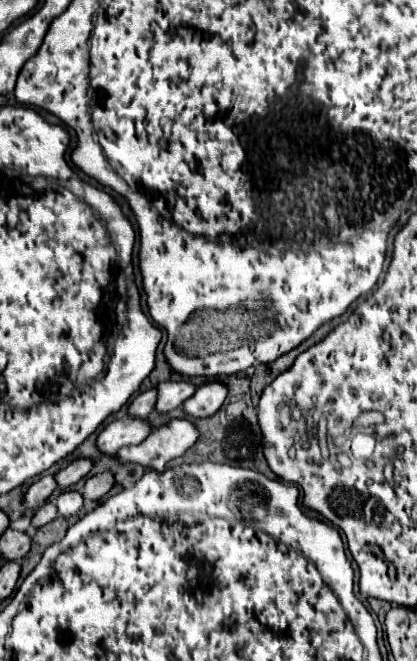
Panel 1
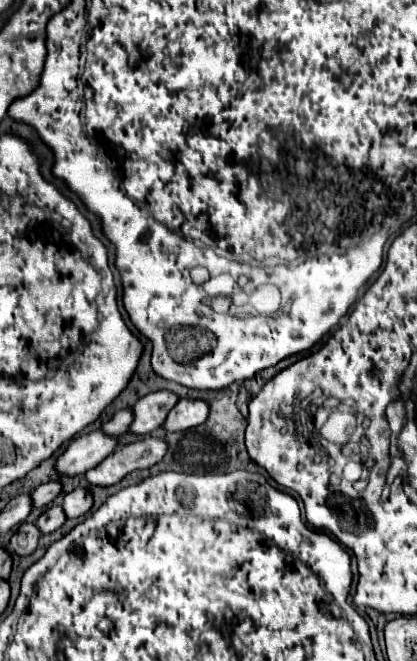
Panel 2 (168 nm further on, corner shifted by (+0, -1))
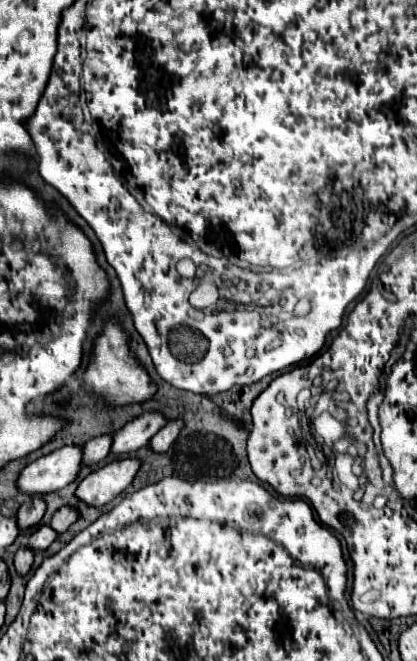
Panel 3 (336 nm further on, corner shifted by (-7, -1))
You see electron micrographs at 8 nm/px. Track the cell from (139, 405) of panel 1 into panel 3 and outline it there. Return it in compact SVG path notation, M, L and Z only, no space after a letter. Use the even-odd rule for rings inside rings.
M101 434L101 436L93 438L93 440L89 440L85 444L85 452L83 452L85 466L101 462L111 452L111 444L113 444L113 436L111 434Z

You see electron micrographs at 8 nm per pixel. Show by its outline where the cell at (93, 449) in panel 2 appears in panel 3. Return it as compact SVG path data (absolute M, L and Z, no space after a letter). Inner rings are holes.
M63 446L27 464L19 474L19 488L27 494L47 494L75 482L83 470L83 446Z

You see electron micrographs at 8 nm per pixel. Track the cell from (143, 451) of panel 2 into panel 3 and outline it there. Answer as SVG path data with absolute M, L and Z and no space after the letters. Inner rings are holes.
M123 458L105 464L103 468L91 472L85 480L81 480L77 488L77 498L87 502L89 506L109 504L117 494L121 494L135 478L141 468L141 460Z

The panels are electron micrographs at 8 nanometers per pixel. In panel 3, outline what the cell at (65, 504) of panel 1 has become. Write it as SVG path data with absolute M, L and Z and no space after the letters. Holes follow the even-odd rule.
M43 524L43 526L39 526L39 528L31 534L27 546L29 546L29 548L35 548L35 550L45 550L55 538L57 538L57 532L55 532L49 524Z

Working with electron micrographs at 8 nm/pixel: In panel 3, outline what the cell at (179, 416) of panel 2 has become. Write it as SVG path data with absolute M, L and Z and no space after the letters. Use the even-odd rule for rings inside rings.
M175 418L171 422L167 422L153 438L151 438L151 448L155 452L165 452L169 450L169 446L175 442L175 438L179 436L181 428L185 426L185 420L183 418Z

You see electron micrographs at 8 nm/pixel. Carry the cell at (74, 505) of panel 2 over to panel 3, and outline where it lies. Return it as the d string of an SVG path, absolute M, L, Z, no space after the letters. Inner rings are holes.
M61 506L55 514L53 514L53 520L51 520L51 528L59 534L63 534L71 524L75 524L79 518L79 510L73 508L73 506Z

